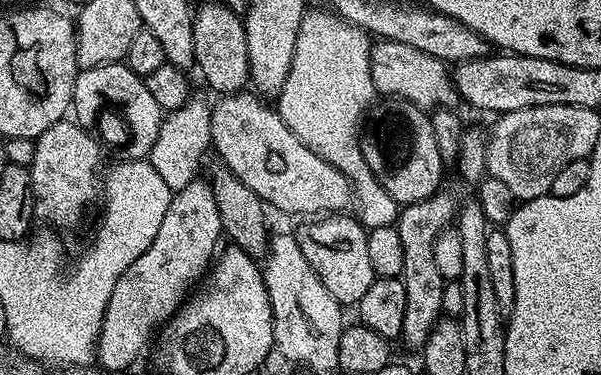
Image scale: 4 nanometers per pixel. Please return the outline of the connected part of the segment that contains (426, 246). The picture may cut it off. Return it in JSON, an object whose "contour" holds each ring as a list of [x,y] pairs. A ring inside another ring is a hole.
{"contour":[[[438,192],[422,202],[408,203],[398,213],[395,223],[399,240],[403,240],[403,272],[400,279],[405,283],[407,292],[400,341],[416,348],[424,347],[425,341],[431,336],[433,325],[443,314],[441,305],[446,281],[439,276],[439,268],[435,268],[435,240],[456,219],[459,209],[458,199],[445,193]]]}

